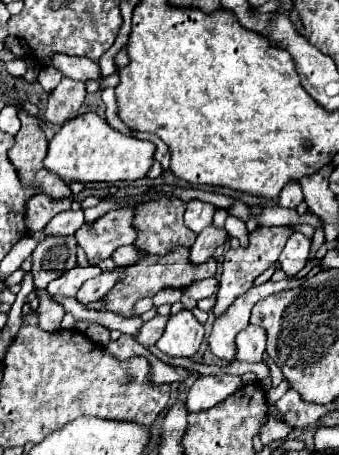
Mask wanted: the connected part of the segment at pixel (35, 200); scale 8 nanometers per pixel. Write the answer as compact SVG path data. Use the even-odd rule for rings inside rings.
M35 194L27 202L25 223L28 231L43 231L47 223L59 212L67 210L69 202L55 202L45 194Z

